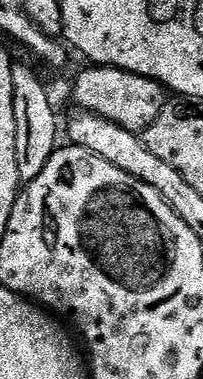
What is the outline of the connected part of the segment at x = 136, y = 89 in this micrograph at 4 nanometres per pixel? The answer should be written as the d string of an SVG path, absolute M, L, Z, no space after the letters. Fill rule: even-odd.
M89 64L86 67L73 82L73 98L77 101L77 110L103 116L138 136L144 135L146 128L155 124L155 116L163 112L167 101L165 87L160 86L155 80L114 66Z

